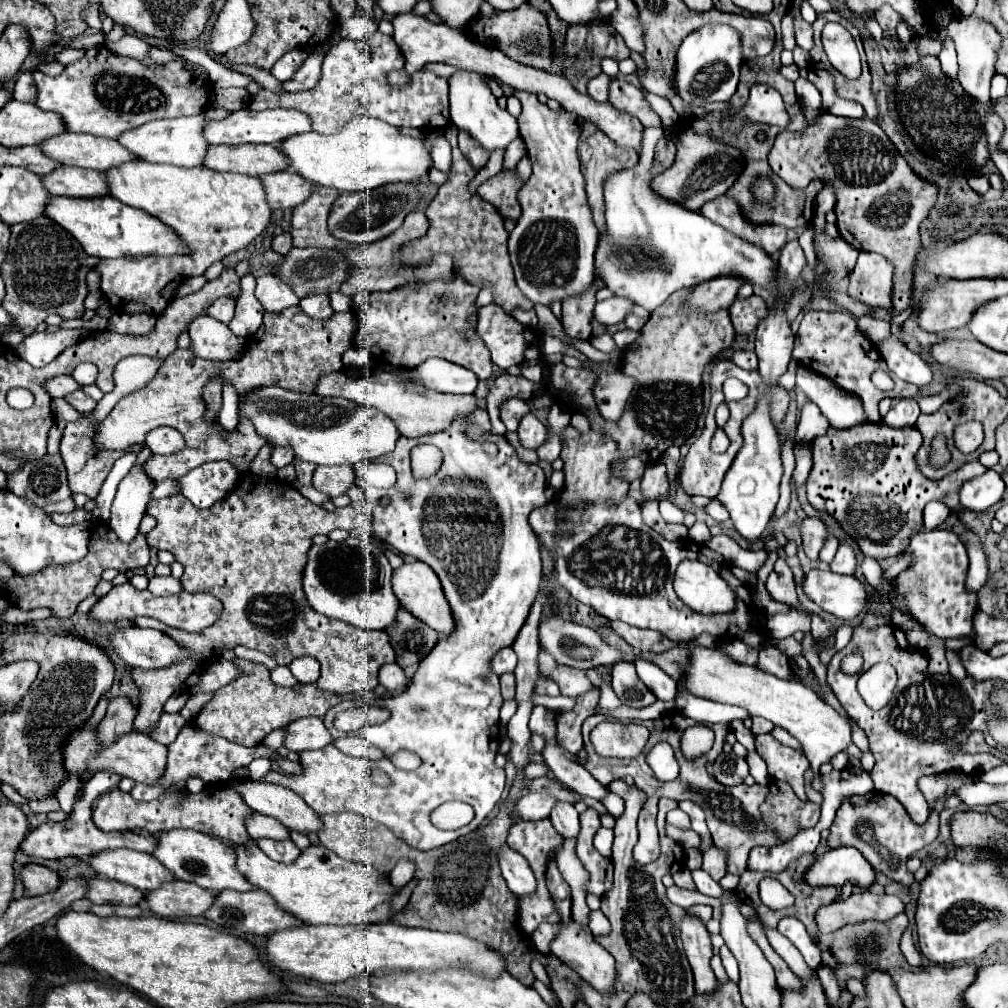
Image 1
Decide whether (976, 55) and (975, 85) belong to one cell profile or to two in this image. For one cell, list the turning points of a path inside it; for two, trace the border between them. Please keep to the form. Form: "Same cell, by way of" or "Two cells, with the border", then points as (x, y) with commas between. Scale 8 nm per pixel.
Same cell, by way of (974, 70)

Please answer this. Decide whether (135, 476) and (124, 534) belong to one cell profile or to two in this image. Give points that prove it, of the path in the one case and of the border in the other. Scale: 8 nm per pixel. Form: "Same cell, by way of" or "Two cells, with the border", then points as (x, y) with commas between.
Same cell, by way of (133, 505)

